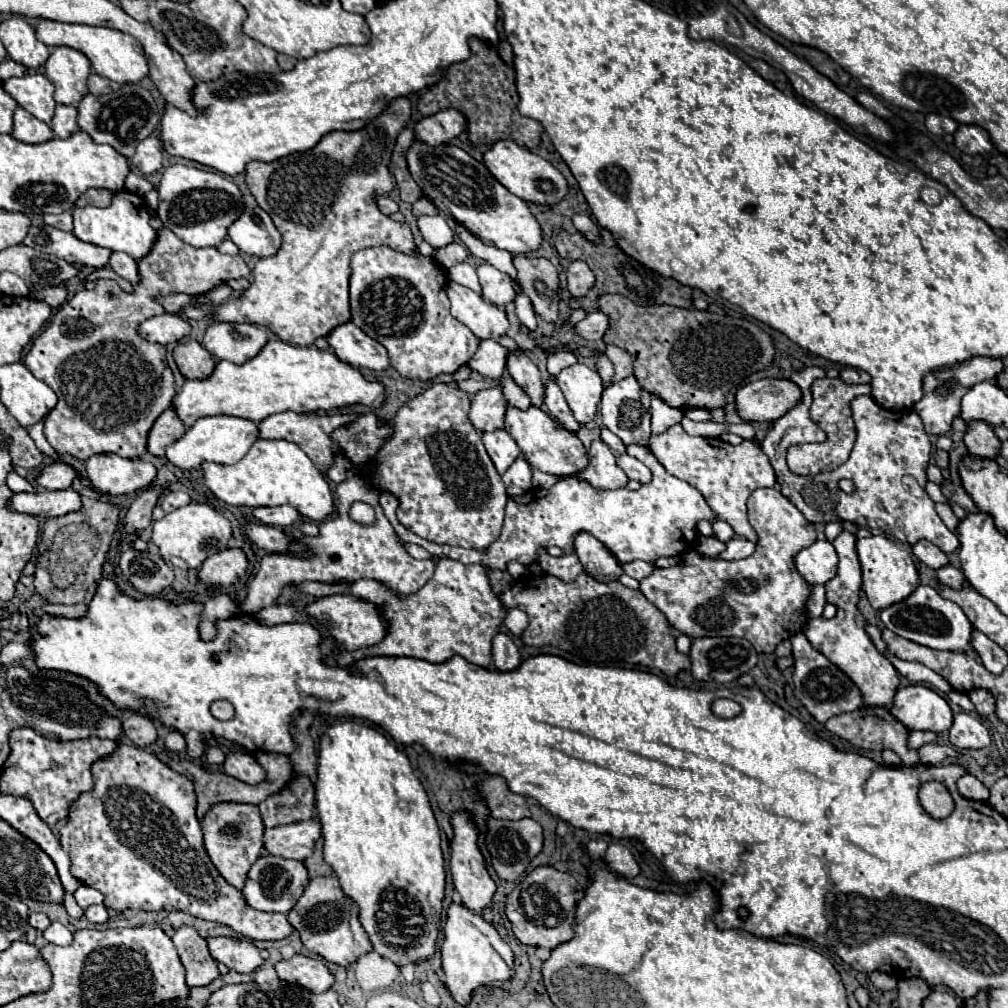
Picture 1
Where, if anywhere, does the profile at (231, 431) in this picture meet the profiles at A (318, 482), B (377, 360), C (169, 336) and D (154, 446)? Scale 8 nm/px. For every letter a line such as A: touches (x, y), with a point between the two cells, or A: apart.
A: touches (232, 463)
B: apart
C: apart
D: touches (173, 442)

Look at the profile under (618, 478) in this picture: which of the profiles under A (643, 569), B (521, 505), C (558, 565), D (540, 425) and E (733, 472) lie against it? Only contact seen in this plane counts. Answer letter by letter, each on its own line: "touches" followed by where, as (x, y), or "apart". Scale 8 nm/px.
A: apart
B: touches (599, 487)
C: apart
D: touches (587, 464)
E: apart

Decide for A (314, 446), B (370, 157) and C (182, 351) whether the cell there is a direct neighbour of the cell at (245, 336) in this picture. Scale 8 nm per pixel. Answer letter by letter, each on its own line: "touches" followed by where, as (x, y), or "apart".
A: apart
B: touches (243, 322)
C: touches (209, 352)

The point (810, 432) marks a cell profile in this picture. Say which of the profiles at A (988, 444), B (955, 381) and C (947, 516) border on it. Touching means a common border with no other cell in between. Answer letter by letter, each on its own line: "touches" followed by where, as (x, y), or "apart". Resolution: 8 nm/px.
A: apart
B: touches (921, 421)
C: touches (942, 521)

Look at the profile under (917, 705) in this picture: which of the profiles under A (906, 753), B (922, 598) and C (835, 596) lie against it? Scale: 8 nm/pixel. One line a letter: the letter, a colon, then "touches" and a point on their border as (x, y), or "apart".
A: touches (898, 720)
B: apart
C: touches (893, 698)

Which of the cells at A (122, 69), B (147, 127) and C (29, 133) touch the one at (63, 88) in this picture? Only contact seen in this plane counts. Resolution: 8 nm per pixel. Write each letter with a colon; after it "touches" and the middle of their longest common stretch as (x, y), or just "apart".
A: touches (77, 51)
B: touches (81, 98)
C: apart

